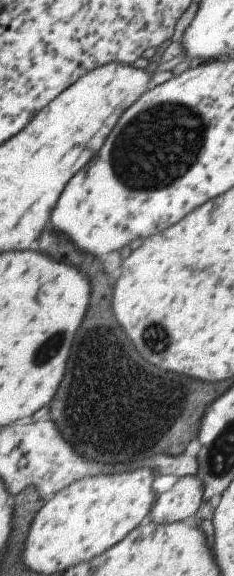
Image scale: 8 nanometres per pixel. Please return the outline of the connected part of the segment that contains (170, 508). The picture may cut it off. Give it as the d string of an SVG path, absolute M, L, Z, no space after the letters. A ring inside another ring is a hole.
M195 475L182 476L170 490L162 493L152 505L152 510L149 512L150 520L156 524L172 524L172 522L197 518L200 515L203 500L204 484L202 484L202 480L196 478Z

